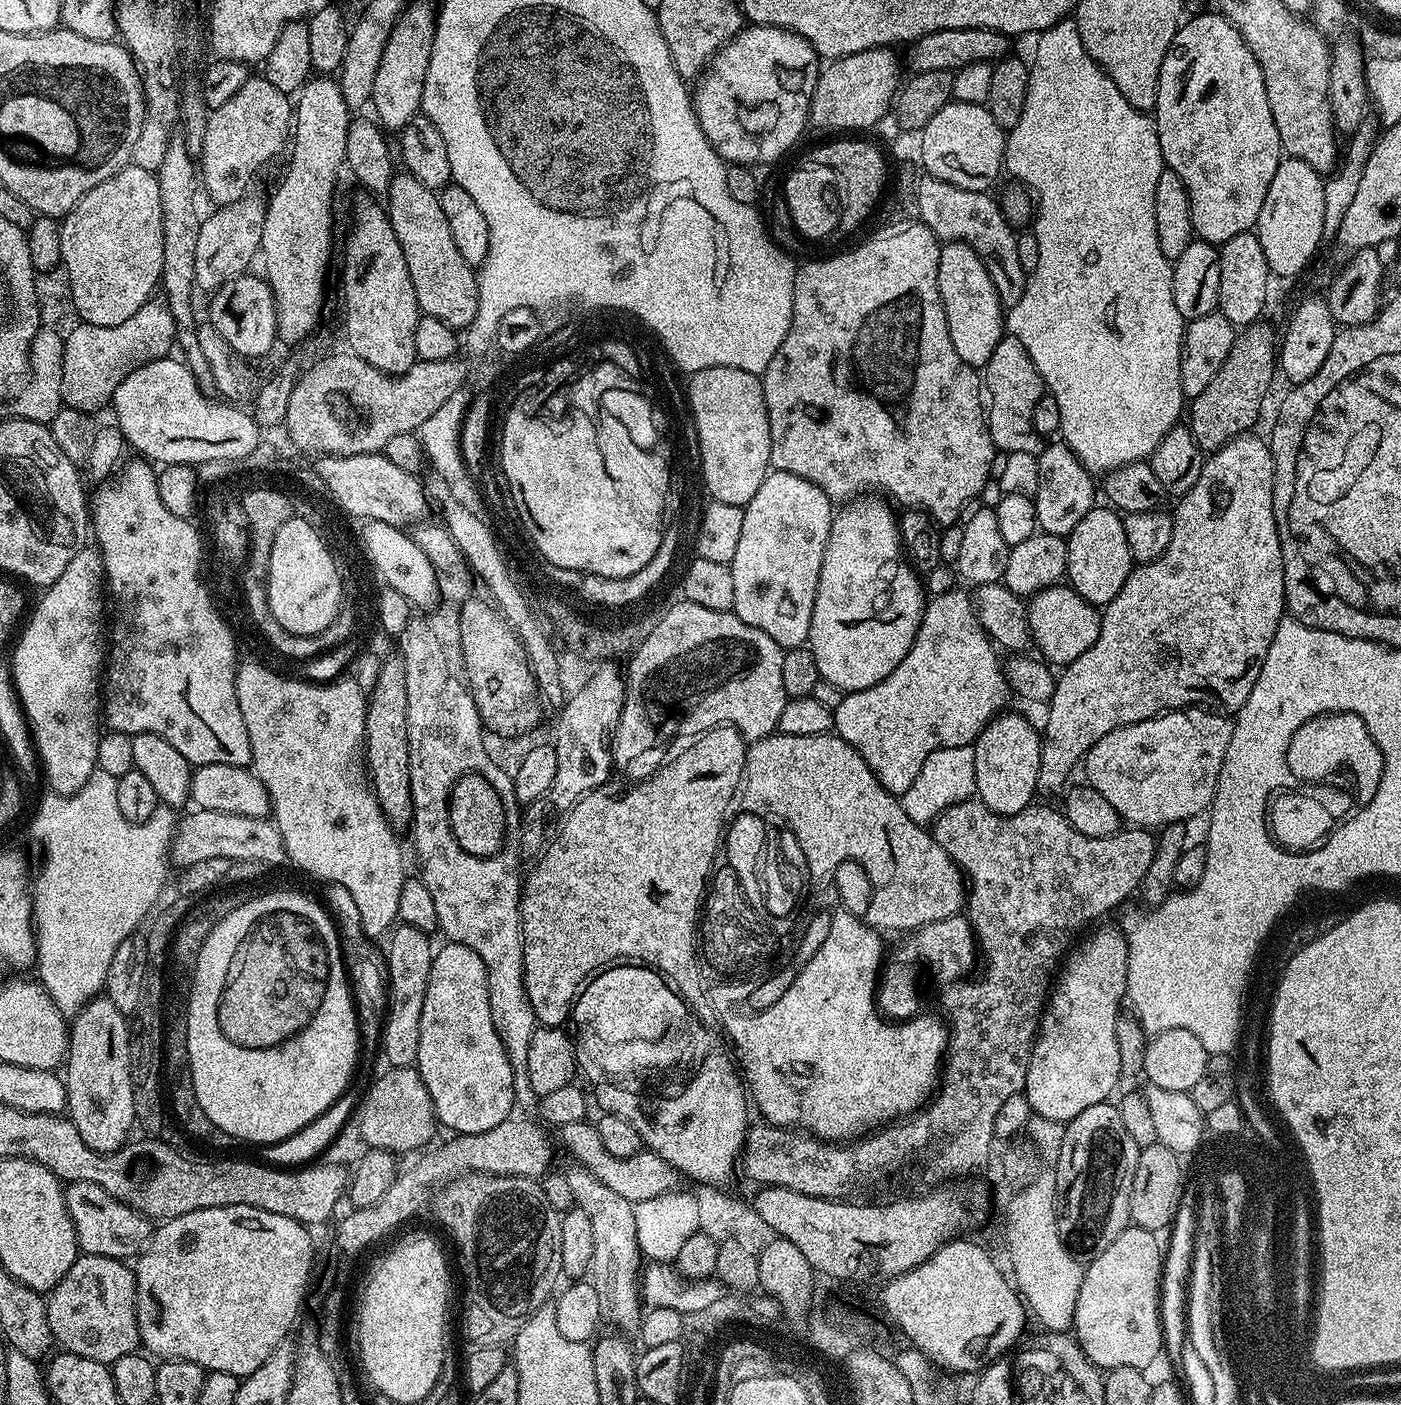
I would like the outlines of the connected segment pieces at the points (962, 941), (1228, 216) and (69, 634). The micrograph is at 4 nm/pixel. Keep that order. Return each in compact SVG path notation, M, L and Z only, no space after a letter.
M964 914L924 924L897 940L900 941L896 948L887 949L876 990L876 1007L893 1022L910 1020L921 1011L918 1001L911 1000L906 993L900 992L900 979L904 976L900 968L928 968L930 975L937 976L943 982L955 982L962 976L962 972L956 969L956 964L972 964L978 960L976 933L972 931L972 923Z
M1201 11L1193 20L1185 19L1168 47L1166 58L1162 62L1160 81L1158 82L1158 102L1154 109L1154 119L1158 130L1158 142L1162 146L1165 165L1186 186L1186 194L1190 198L1190 214L1192 215L1192 231L1201 240L1217 246L1225 244L1230 238L1234 238L1243 232L1253 231L1256 227L1256 219L1262 210L1262 202L1266 202L1266 190L1270 190L1270 181L1274 178L1274 170L1278 170L1282 159L1282 149L1278 138L1278 126L1274 126L1274 114L1270 110L1270 98L1266 94L1266 82L1262 78L1262 66L1258 66L1258 58L1246 46L1242 34L1219 11Z
M85 546L78 554L74 554L70 566L66 566L66 570L62 570L62 574L58 574L58 578L52 584L47 585L43 589L44 597L36 604L36 609L27 617L26 623L23 625L22 631L19 633L18 639L15 641L14 647L11 649L12 660L10 659L10 667L12 670L12 680L16 684L16 692L20 695L20 704L24 708L24 715L28 717L28 726L32 729L32 742L36 746L36 754L39 763L42 765L42 776L53 793L58 796L73 796L78 790L82 790L82 786L86 786L86 782L90 778L90 774L97 769L96 759L98 758L98 742L102 735L102 673L106 668L106 624L104 628L104 608L106 612L106 577L104 574L104 563L100 557L100 550L95 546Z

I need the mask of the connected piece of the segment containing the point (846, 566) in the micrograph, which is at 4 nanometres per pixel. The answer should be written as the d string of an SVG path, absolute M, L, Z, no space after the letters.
M864 494L859 498L847 501L841 507L844 509L841 512L839 509L832 517L830 538L826 538L826 550L822 554L822 570L818 574L818 590L814 598L814 614L810 614L810 630L808 631L806 644L807 647L812 649L814 662L818 662L820 678L834 686L838 686L841 692L845 694L866 690L870 686L882 682L882 678L886 678L886 674L890 674L894 670L894 666L898 666L898 662L902 662L902 658L906 658L906 654L920 629L920 615L924 612L926 595L924 596L924 588L920 585L921 577L906 559L906 553L900 543L898 516L895 511L892 513L891 507L893 508L893 505L880 494Z

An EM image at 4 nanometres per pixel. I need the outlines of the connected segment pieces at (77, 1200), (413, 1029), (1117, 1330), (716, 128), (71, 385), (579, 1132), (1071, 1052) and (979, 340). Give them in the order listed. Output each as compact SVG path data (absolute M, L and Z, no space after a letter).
M74 1182L64 1189L66 1210L74 1222L76 1243L79 1251L86 1256L109 1256L115 1260L135 1257L148 1243L154 1228L148 1217L136 1212L130 1206L118 1202L102 1186L90 1182Z
M397 923L391 929L387 940L388 1014L384 1018L379 1047L392 1068L411 1068L418 1058L417 1034L422 1022L420 1004L426 1002L426 982L430 978L434 944L428 941L431 940L429 933L414 930L414 926L402 923Z
M1129 1226L1122 1230L1122 1234L1118 1234L1118 1238L1114 1238L1114 1242L1110 1242L1110 1246L1106 1246L1106 1250L1102 1250L1091 1260L1087 1261L1084 1277L1082 1278L1082 1286L1078 1290L1078 1302L1074 1306L1074 1318L1072 1319L1072 1328L1076 1336L1080 1339L1080 1348L1100 1367L1100 1370L1109 1368L1117 1368L1118 1366L1134 1366L1135 1368L1151 1369L1150 1366L1159 1356L1162 1356L1162 1345L1164 1342L1163 1330L1160 1320L1160 1289L1161 1289L1161 1273L1162 1273L1162 1240L1157 1233Z
M752 24L745 27L712 57L712 60L709 61L706 69L704 69L702 75L699 77L698 83L700 85L694 88L694 107L696 117L700 123L700 129L706 134L706 138L713 150L729 165L743 164L745 166L757 166L756 164L768 164L771 160L776 160L779 156L786 155L795 146L796 139L803 134L804 124L806 128L806 125L809 123L808 111L810 110L810 102L816 89L816 80L820 77L821 71L821 61L818 59L816 51L810 46L810 42L806 42L806 38L802 38L785 28L775 28L769 24Z
M163 290L153 293L138 310L138 314L126 318L121 325L97 326L84 321L75 323L68 332L63 333L61 391L65 407L87 416L109 407L114 390L126 374L141 364L165 359L176 346L175 322L170 312L168 296Z
M579 1120L570 1122L570 1126L559 1129L558 1135L564 1139L568 1152L573 1156L575 1163L581 1168L590 1170L598 1182L602 1182L614 1194L626 1198L632 1205L642 1202L646 1198L656 1198L658 1194L666 1194L681 1183L682 1177L675 1168L671 1168L658 1154L647 1150L635 1152L633 1156L615 1156L602 1146L602 1138L598 1138L598 1130L595 1123Z
M1119 927L1100 928L1089 940L1083 940L1067 953L1047 997L1036 1043L1032 1045L1032 1057L1028 1060L1022 1093L1035 1115L1061 1122L1073 1120L1089 1106L1105 1103L1111 1097L1108 1095L1115 1090L1116 1083L1122 1080L1116 1020L1122 1015L1120 1000L1122 1004L1128 990L1128 943Z
M948 242L940 249L938 262L938 290L942 298L944 313L948 319L950 342L958 350L958 358L971 368L980 370L990 362L994 348L1006 332L1006 320L1002 315L1002 305L990 282L990 274L978 258L978 254L966 243Z

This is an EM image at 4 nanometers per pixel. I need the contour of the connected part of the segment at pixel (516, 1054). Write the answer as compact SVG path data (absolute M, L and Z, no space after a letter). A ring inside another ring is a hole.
M413 618L408 621L406 630L400 637L398 637L399 655L404 658L404 665L406 666L406 718L408 719L408 745L410 746L410 794L412 795L412 823L410 825L410 833L412 832L412 844L416 847L416 856L420 859L420 872L418 872L419 879L423 880L426 890L430 890L430 898L434 898L434 910L438 910L438 928L442 933L445 932L447 939L454 944L461 944L470 950L474 950L474 954L478 954L478 958L482 958L482 962L486 966L486 974L488 975L488 989L490 990L490 1018L494 1018L494 1030L498 1030L498 1038L502 1038L502 1046L506 1050L506 1058L512 1067L514 1074L514 1094L516 1095L515 1107L532 1108L535 1109L538 1104L538 1097L534 1086L530 1086L530 1074L526 1074L526 1058L530 1054L530 1038L534 1038L536 1029L538 1027L536 1022L536 1015L528 1001L528 995L524 989L524 939L520 933L520 893L522 891L522 872L519 872L520 860L522 861L522 853L520 850L520 835L516 833L520 829L520 822L522 819L522 808L518 803L516 795L514 794L514 786L512 785L512 776L502 774L501 769L489 758L486 754L486 749L483 745L483 734L486 731L483 724L480 722L480 715L478 714L478 706L474 702L472 693L468 691L465 681L452 673L452 664L448 661L448 652L444 649L444 640L427 624L424 620ZM468 772L477 772L482 774L486 779L490 779L492 784L495 784L497 791L501 796L504 796L505 807L507 808L509 827L514 831L509 837L510 846L502 846L502 850L496 853L494 858L488 857L475 857L470 854L462 846L458 846L458 840L454 838L454 834L450 830L450 822L448 821L448 802L452 795L452 787L458 782L463 775Z

